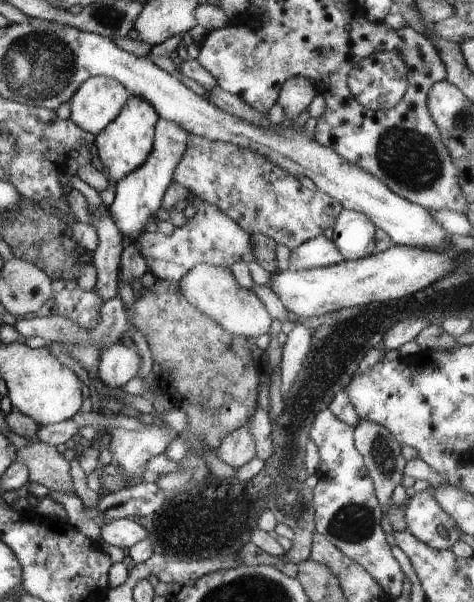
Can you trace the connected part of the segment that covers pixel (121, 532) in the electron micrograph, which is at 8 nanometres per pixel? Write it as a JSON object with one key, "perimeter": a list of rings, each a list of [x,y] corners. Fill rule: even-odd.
{"perimeter":[[[125,517],[111,520],[100,527],[100,539],[109,546],[116,546],[121,550],[129,550],[131,546],[148,538],[148,532],[139,525],[137,519]]]}

